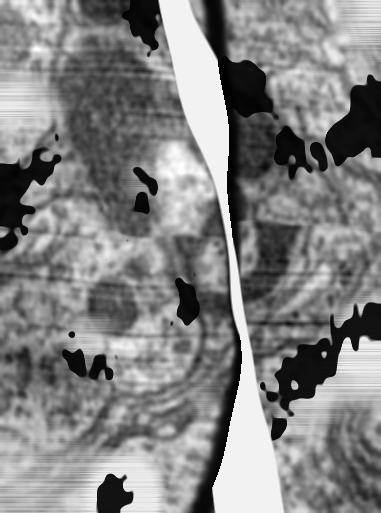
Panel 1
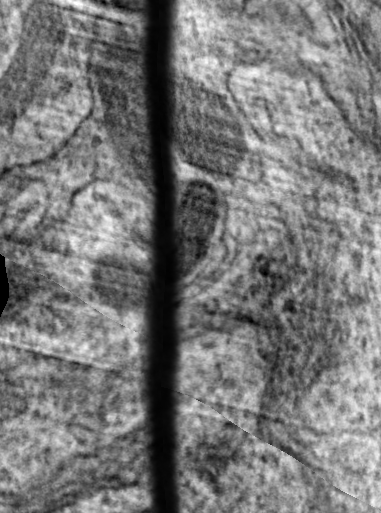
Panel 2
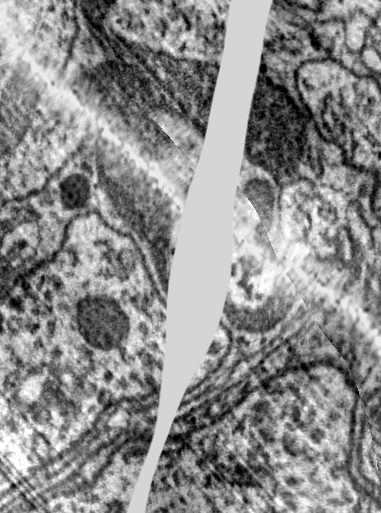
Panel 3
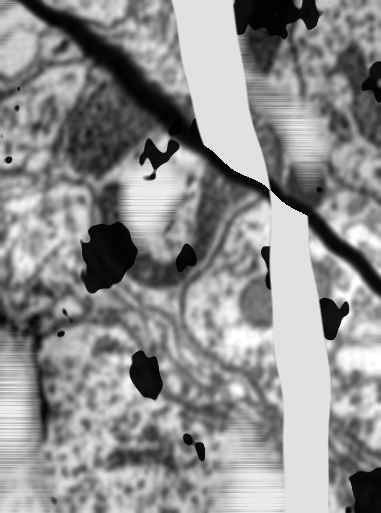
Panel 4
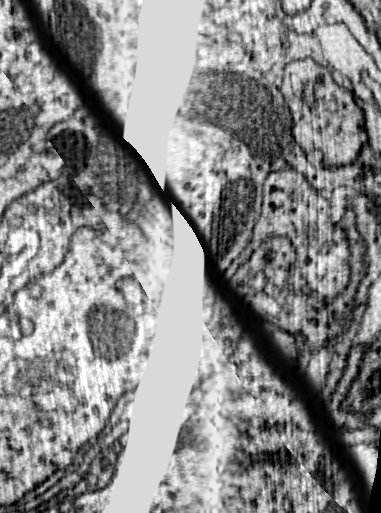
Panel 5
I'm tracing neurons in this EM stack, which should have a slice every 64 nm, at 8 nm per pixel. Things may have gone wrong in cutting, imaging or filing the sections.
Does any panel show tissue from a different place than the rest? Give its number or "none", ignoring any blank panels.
none

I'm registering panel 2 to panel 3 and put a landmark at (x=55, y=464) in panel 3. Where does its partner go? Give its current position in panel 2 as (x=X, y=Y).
(x=104, y=460)

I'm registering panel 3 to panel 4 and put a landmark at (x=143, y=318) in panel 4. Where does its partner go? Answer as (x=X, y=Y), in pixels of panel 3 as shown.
(x=266, y=356)

